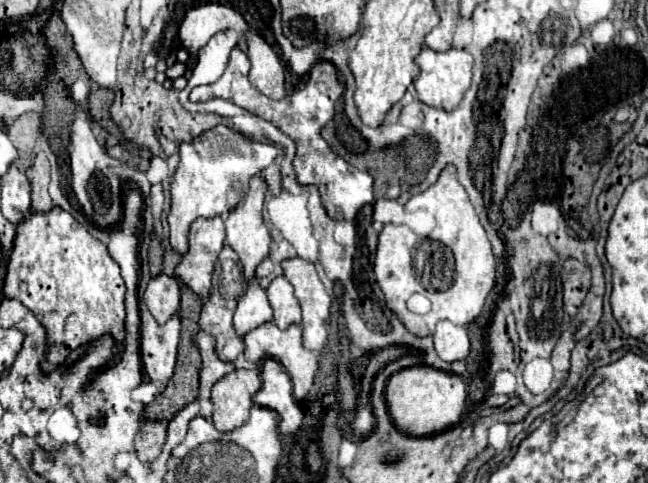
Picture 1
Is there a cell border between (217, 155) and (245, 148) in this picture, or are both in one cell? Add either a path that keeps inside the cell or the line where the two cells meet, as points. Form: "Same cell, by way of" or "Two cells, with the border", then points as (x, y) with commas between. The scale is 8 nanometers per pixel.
Same cell, by way of (229, 143)

